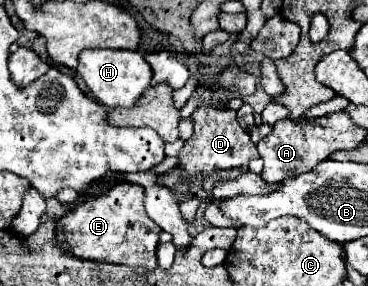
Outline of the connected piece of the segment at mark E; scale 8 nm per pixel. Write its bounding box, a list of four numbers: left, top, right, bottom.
[56,184,160,270]

